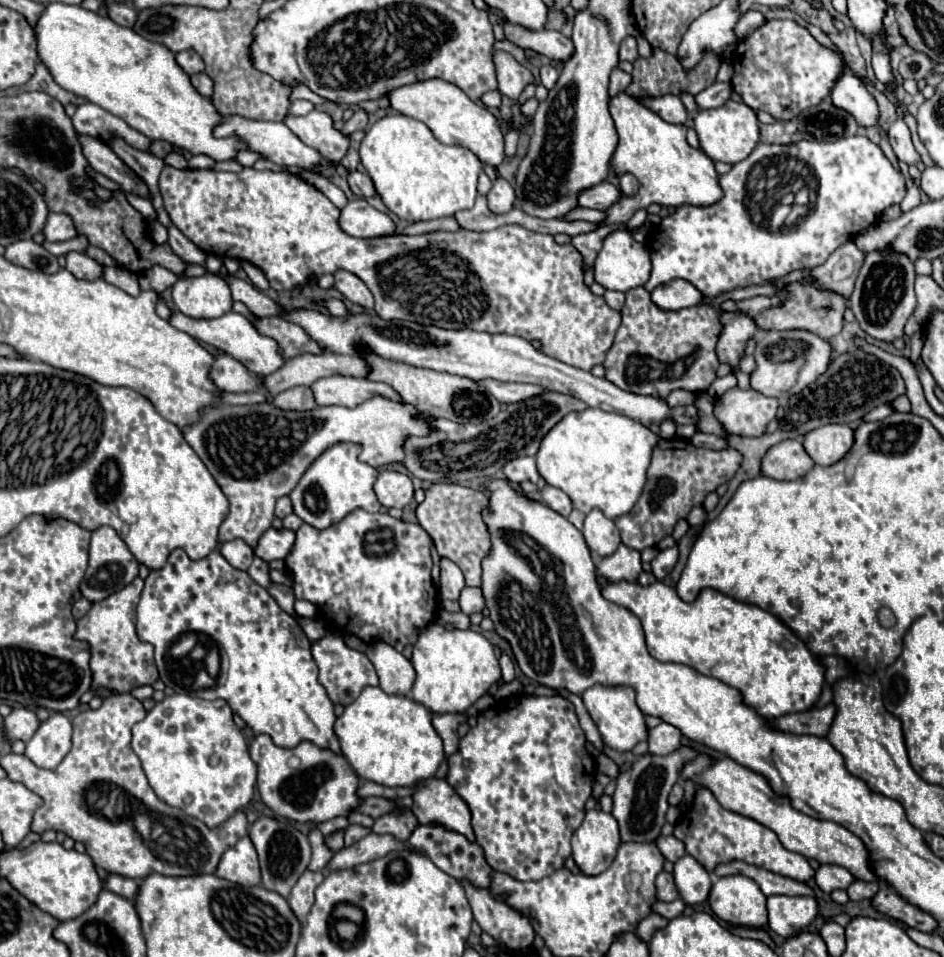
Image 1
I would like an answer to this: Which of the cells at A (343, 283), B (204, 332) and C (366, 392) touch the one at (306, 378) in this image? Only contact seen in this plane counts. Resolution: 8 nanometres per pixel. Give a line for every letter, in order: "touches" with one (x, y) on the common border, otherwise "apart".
A: apart
B: touches (276, 370)
C: touches (339, 374)

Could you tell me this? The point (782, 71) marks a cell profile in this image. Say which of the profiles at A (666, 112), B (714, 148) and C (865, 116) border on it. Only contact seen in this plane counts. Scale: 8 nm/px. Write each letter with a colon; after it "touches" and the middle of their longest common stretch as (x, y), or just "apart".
A: apart
B: touches (748, 106)
C: touches (836, 81)

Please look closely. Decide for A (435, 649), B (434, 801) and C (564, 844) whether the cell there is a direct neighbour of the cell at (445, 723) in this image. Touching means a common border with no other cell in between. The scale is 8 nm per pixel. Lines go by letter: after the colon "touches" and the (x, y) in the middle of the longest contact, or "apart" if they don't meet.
A: touches (446, 713)
B: apart
C: touches (456, 750)

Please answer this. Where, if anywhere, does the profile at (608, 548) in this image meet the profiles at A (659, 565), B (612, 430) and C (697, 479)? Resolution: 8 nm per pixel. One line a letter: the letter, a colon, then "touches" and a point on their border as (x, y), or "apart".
A: apart
B: touches (602, 513)
C: touches (618, 531)

